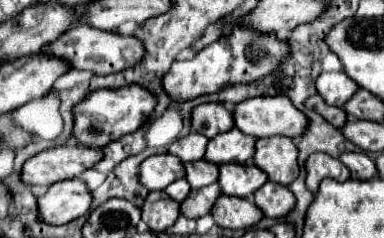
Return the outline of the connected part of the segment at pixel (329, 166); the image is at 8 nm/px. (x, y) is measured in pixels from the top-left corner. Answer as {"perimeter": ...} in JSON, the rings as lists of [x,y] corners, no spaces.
{"perimeter":[[[311,154],[307,160],[305,160],[305,170],[307,170],[307,176],[305,176],[305,184],[307,188],[315,194],[317,188],[319,188],[319,182],[323,178],[335,178],[339,182],[347,180],[349,178],[349,170],[333,156],[329,154]]]}

